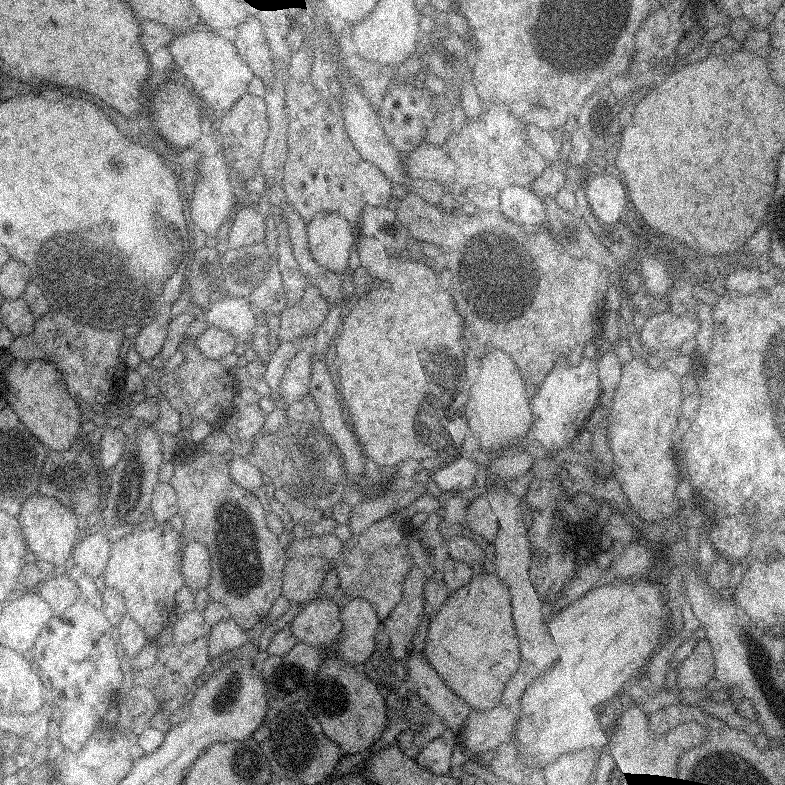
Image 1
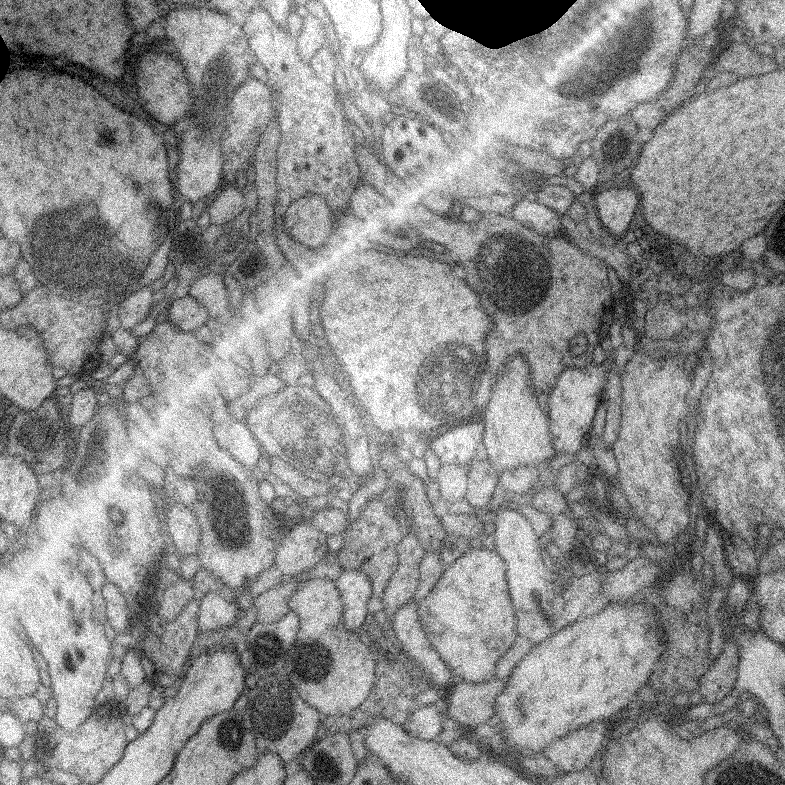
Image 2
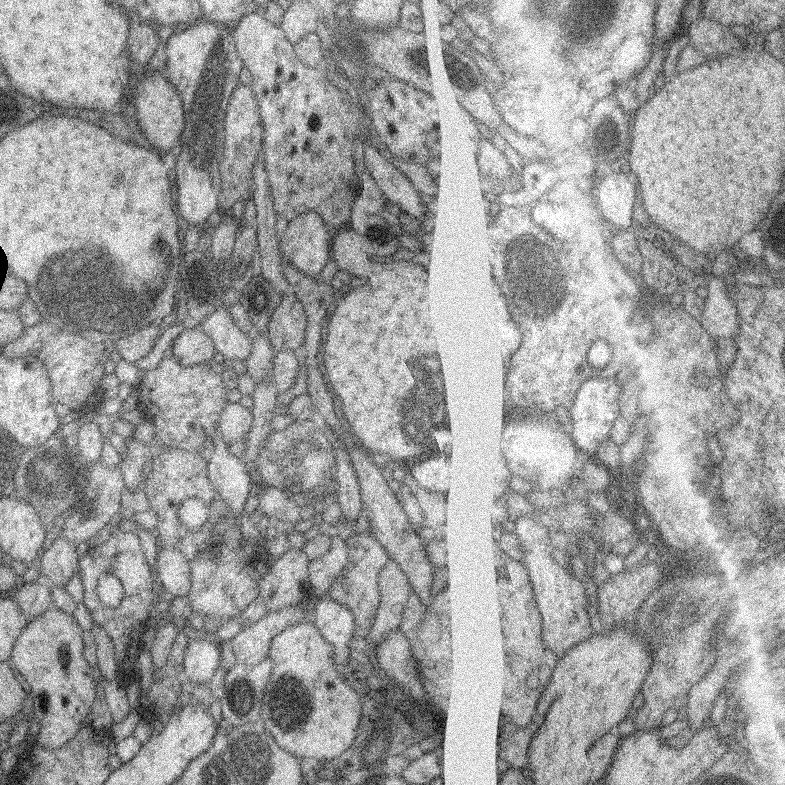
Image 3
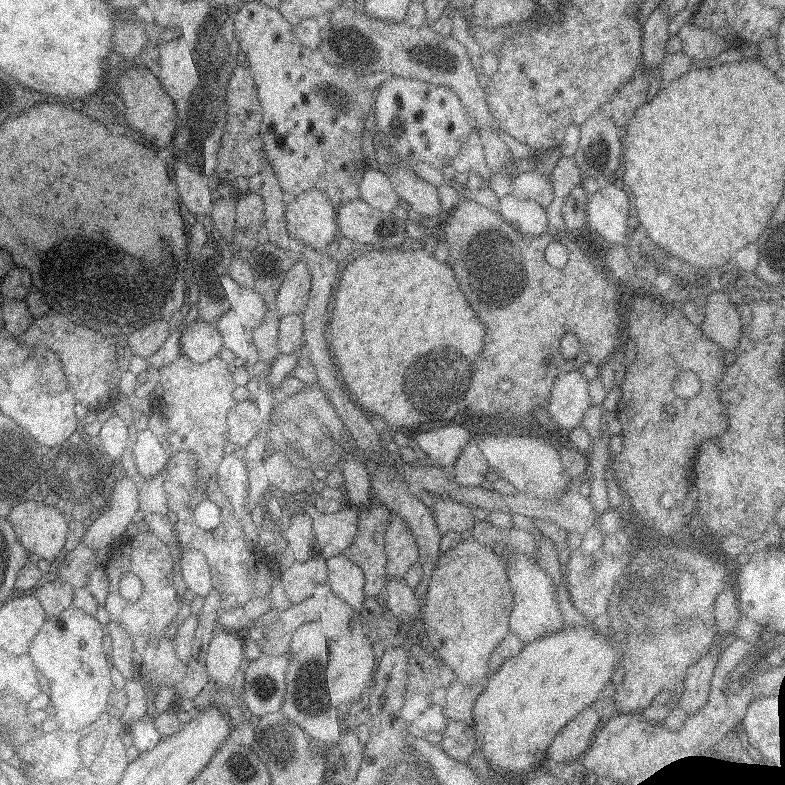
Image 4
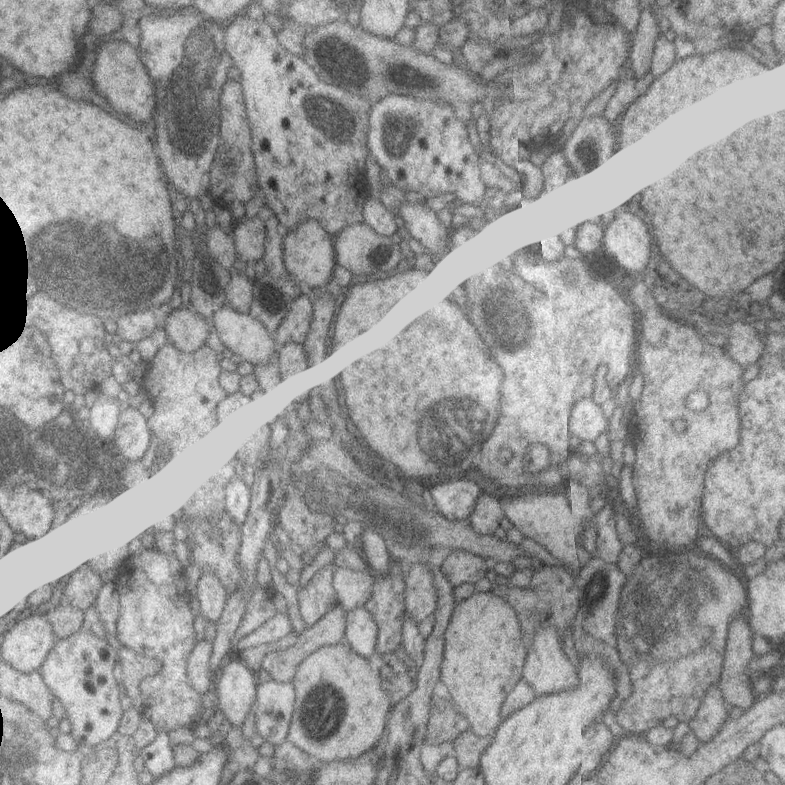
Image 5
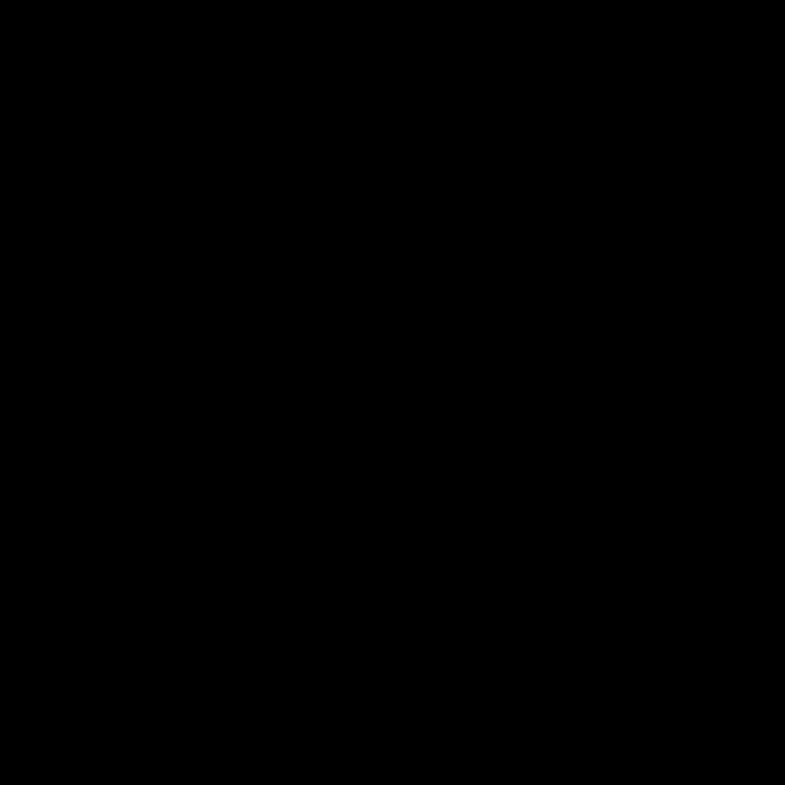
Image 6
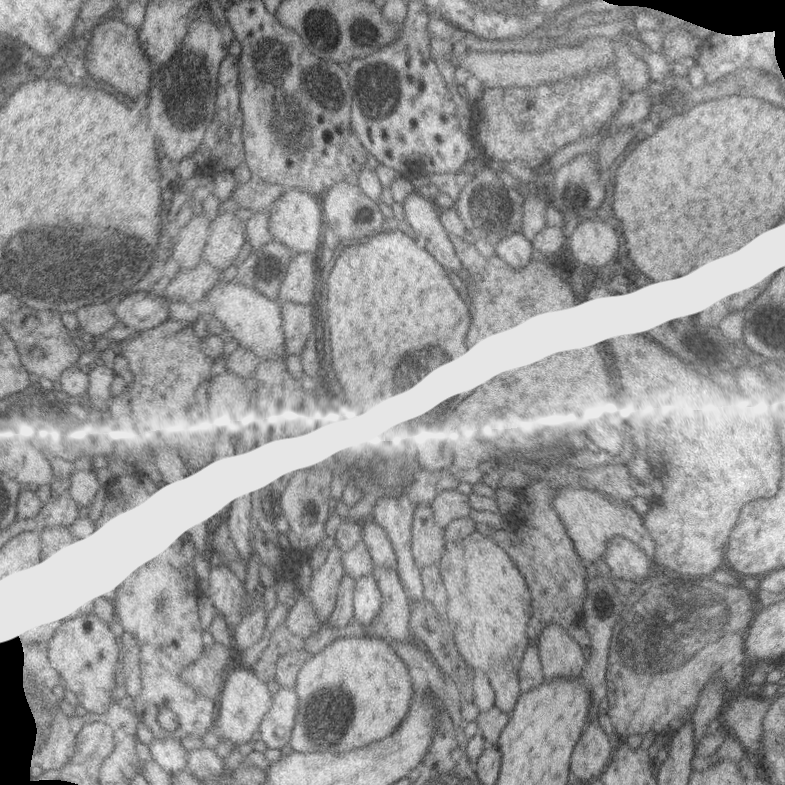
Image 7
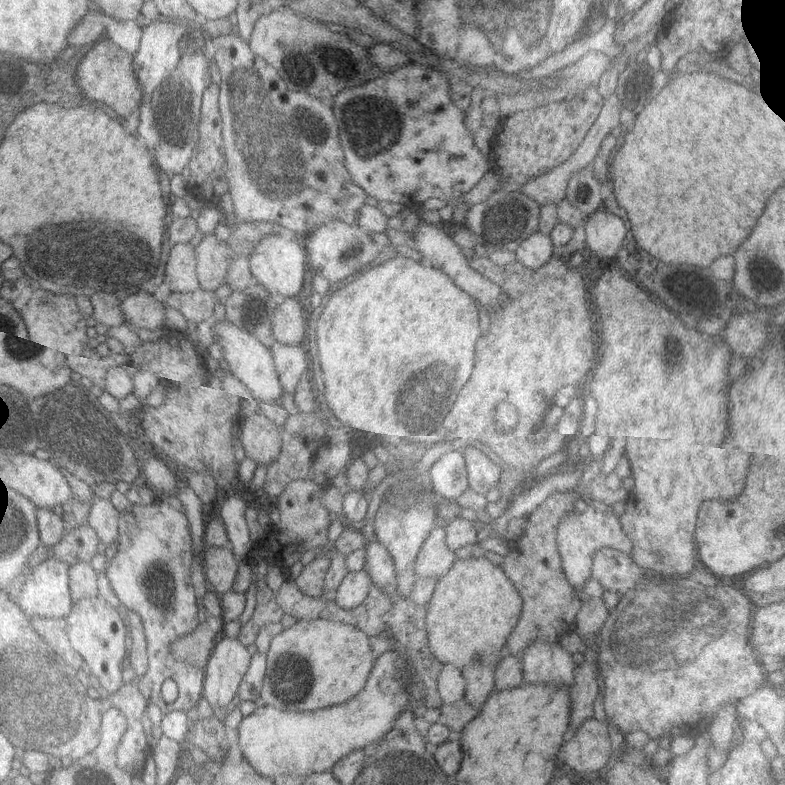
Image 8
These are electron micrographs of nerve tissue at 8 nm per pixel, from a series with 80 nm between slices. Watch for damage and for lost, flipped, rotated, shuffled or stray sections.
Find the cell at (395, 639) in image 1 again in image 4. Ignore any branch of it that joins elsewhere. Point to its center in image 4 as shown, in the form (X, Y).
(402, 552)

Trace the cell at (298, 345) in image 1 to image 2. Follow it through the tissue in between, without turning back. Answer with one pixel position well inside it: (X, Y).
(258, 351)

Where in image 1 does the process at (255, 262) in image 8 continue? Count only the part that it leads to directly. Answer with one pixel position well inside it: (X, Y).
(331, 240)

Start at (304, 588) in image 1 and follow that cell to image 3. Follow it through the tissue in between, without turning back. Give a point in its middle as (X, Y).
(285, 583)

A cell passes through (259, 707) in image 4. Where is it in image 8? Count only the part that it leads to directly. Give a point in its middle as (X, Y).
(251, 686)

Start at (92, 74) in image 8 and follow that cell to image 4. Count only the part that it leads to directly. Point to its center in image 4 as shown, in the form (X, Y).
(150, 110)

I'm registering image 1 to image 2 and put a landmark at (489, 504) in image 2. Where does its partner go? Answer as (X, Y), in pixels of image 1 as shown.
(492, 531)

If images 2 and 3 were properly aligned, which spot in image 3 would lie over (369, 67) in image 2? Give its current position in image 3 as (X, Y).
(357, 26)

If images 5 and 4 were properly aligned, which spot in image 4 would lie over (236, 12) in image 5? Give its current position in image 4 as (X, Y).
(246, 1)

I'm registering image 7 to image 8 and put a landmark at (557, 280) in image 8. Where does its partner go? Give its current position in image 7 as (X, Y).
(540, 289)

